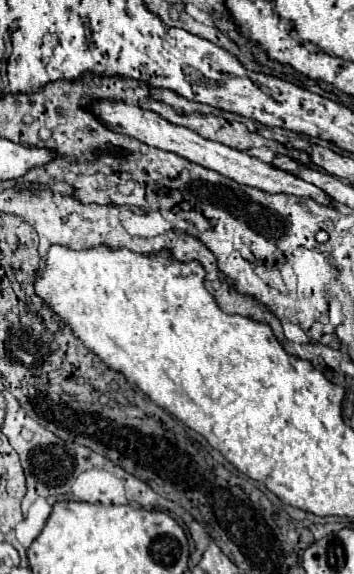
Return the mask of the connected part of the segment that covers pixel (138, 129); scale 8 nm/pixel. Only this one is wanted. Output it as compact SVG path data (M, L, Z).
M98 100L94 102L92 106L94 114L100 118L100 122L104 126L108 126L110 130L114 132L120 132L120 134L128 134L148 146L156 146L156 148L162 148L162 150L170 150L170 152L176 152L180 154L182 158L190 160L190 162L196 162L204 168L210 168L210 170L216 170L220 172L222 176L228 176L232 178L234 182L238 184L246 184L246 186L252 186L252 188L260 188L264 192L270 192L270 194L276 194L276 192L284 192L284 194L294 194L294 196L308 196L320 204L326 204L326 206L334 206L334 200L318 186L294 176L294 174L286 174L286 170L278 170L274 168L272 164L266 164L266 162L260 162L258 158L246 154L246 152L240 152L240 150L234 150L234 148L228 148L224 144L218 144L218 142L210 142L210 140L204 140L202 136L198 136L196 132L184 128L184 126L174 126L170 122L166 122L164 118L160 118L158 114L154 112L148 112L148 110L142 110L140 106L130 106L126 102L108 102L108 100Z

